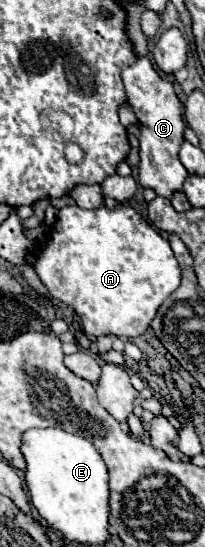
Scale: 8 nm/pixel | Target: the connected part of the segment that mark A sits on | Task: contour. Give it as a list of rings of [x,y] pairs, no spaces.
[[[76,204],[64,206],[48,244],[36,256],[34,270],[52,298],[76,310],[90,338],[100,334],[118,338],[142,336],[160,304],[182,280],[170,242],[128,204],[92,210]]]

